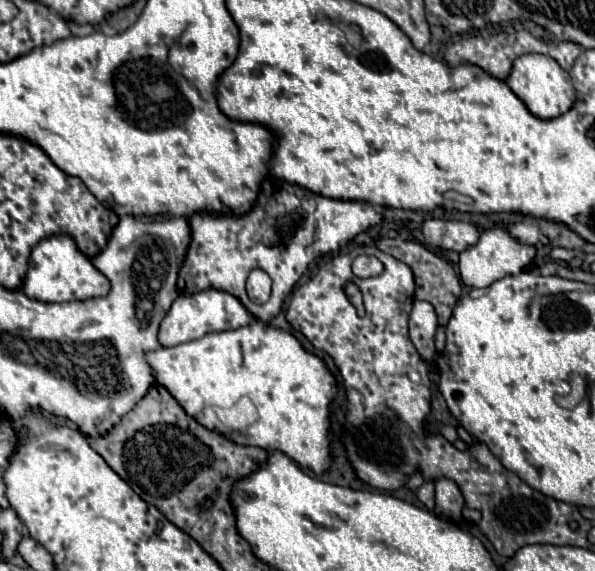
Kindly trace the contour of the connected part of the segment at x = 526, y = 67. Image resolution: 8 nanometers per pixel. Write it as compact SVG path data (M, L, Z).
M528 53L516 57L512 71L506 77L506 83L526 103L526 107L540 119L558 117L574 105L574 87L570 83L570 75L548 55Z

